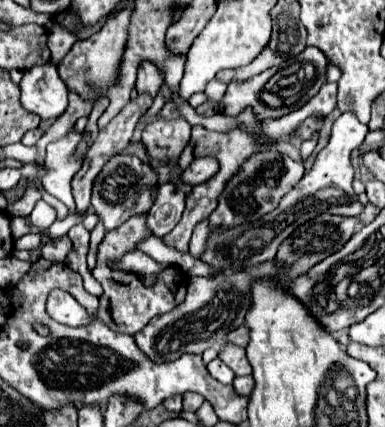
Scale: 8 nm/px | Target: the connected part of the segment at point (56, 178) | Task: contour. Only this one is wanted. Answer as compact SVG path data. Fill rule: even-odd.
M71 130L69 136L65 136L63 140L47 146L45 166L49 168L49 172L41 180L45 190L49 194L53 194L55 198L59 198L69 208L69 212L77 210L75 204L73 204L73 194L71 194L69 182L71 182L73 174L81 168L81 160L83 160L83 158L73 156L79 140L81 140L81 134Z

